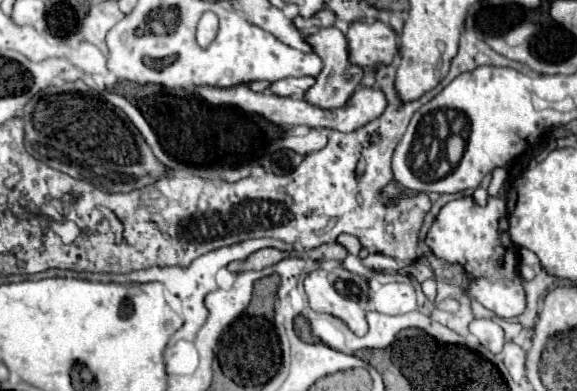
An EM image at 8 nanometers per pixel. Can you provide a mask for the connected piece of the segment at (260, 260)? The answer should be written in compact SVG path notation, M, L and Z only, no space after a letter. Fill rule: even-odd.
M262 248L258 252L254 252L252 256L248 256L242 262L232 262L228 264L230 272L244 272L244 270L262 270L266 266L274 266L276 262L284 260L286 256L290 256L292 252L282 252L276 248Z

